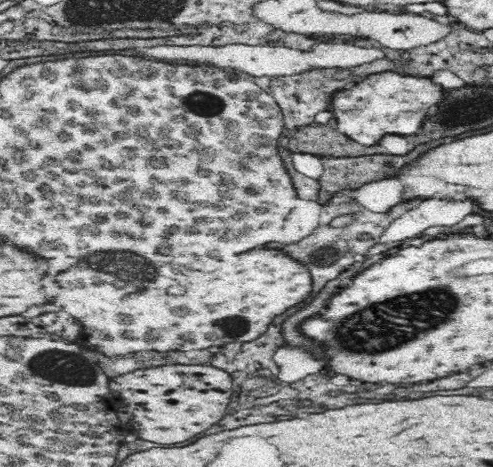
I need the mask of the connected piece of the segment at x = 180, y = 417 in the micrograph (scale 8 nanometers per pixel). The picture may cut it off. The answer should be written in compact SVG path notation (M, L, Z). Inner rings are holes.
M174 364L116 376L112 378L110 388L116 412L124 416L124 424L128 424L136 436L158 444L192 444L200 432L208 432L208 428L226 415L224 411L232 394L232 381L226 371L211 364Z

